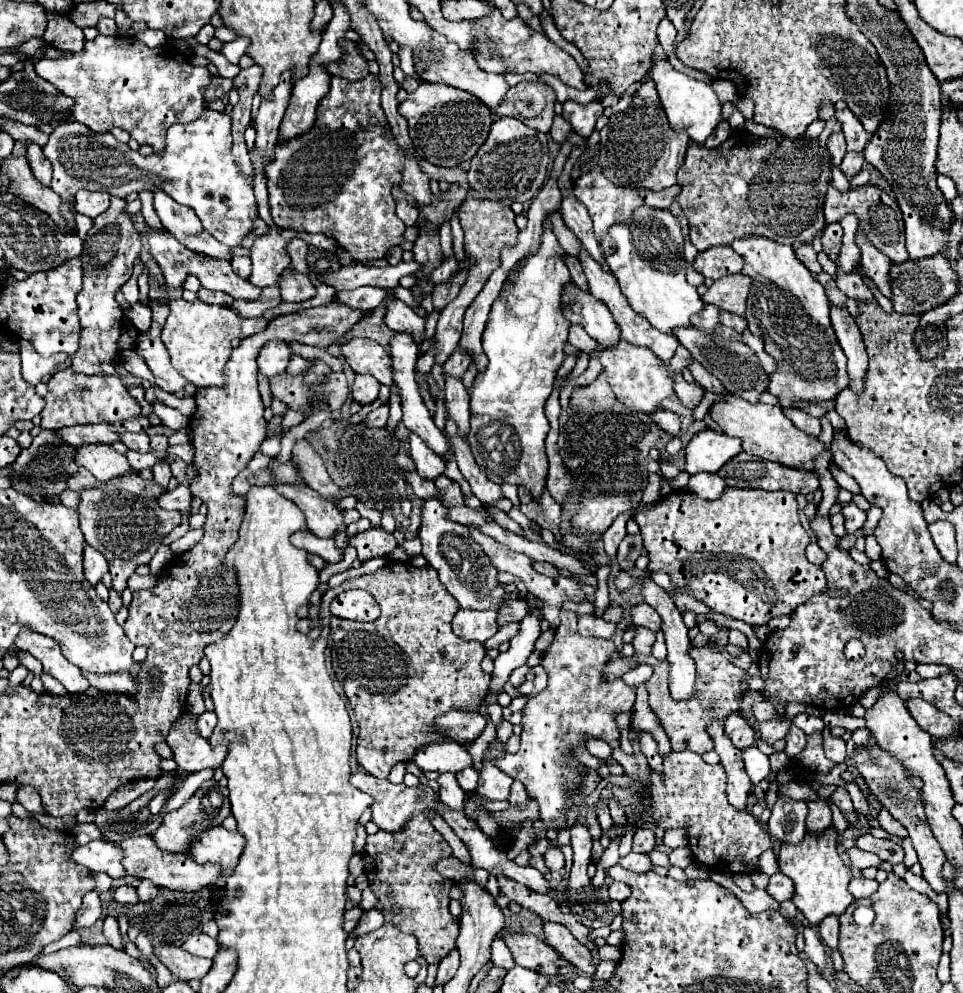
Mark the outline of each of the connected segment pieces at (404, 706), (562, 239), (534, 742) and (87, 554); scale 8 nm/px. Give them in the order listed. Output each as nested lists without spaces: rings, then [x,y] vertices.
[[[387,563],[375,573],[353,577],[343,581],[339,587],[329,589],[323,595],[321,607],[325,609],[329,601],[347,589],[365,589],[369,591],[381,607],[381,617],[373,623],[357,623],[339,617],[329,619],[331,629],[331,661],[337,681],[343,687],[343,693],[353,707],[353,715],[359,727],[357,735],[357,761],[363,765],[367,773],[377,779],[387,779],[391,767],[395,763],[409,761],[413,753],[425,745],[435,741],[445,741],[443,735],[431,729],[431,723],[451,709],[473,711],[481,707],[481,699],[487,695],[489,675],[481,671],[481,661],[485,657],[485,647],[481,643],[469,643],[457,639],[451,631],[451,621],[459,611],[455,597],[439,583],[437,571],[433,567],[413,567],[411,563]]]
[[[557,211],[557,213],[553,213],[551,215],[551,223],[553,223],[553,229],[555,229],[555,235],[557,235],[557,239],[559,239],[559,243],[561,243],[561,247],[569,253],[569,255],[573,255],[573,257],[578,258],[579,253],[581,253],[581,241],[565,227],[565,223],[563,223],[563,219],[561,219],[561,213]]]
[[[561,611],[561,625],[555,631],[555,639],[543,653],[541,665],[547,671],[547,687],[539,695],[531,697],[523,709],[521,719],[521,749],[515,755],[503,755],[495,759],[499,769],[519,779],[529,797],[539,803],[541,821],[553,823],[557,829],[561,821],[563,805],[573,805],[571,793],[577,791],[587,769],[573,757],[573,749],[585,745],[585,737],[597,737],[607,743],[619,739],[615,715],[619,709],[629,711],[635,703],[635,689],[627,687],[621,679],[605,681],[601,669],[609,661],[615,645],[609,639],[581,637],[577,633],[577,615],[573,611]]]
[[[83,543],[83,569],[85,569],[85,579],[93,585],[97,585],[101,577],[109,571],[107,559],[87,543]]]

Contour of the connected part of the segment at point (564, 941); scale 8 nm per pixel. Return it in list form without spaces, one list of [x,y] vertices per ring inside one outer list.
[[[545,923],[543,925],[543,931],[545,931],[545,939],[547,943],[565,959],[569,961],[571,965],[575,965],[581,973],[589,975],[589,977],[595,977],[595,963],[593,963],[593,957],[591,957],[591,951],[579,943],[567,927],[563,925],[557,925],[557,923]]]

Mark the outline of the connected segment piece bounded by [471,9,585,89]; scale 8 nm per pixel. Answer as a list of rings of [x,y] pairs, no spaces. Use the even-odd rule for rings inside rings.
[[[493,9],[487,17],[473,19],[473,57],[479,65],[479,69],[489,73],[551,73],[559,77],[565,85],[575,89],[585,89],[583,71],[575,63],[575,59],[559,49],[555,43],[551,43],[545,33],[529,29],[519,17],[505,19],[499,9]]]

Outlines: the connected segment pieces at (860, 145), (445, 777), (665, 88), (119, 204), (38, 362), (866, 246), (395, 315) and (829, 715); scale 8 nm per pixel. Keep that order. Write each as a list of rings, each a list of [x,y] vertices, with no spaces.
[[[849,109],[835,111],[835,117],[843,123],[843,133],[845,133],[845,141],[847,141],[847,151],[863,151],[871,135],[863,129],[861,121],[859,121]]]
[[[441,773],[437,783],[439,783],[439,797],[441,797],[441,801],[445,805],[453,807],[453,809],[463,809],[467,793],[459,787],[459,783],[455,779],[455,773]]]
[[[667,57],[655,59],[651,71],[647,73],[647,79],[651,79],[655,83],[655,89],[659,93],[661,105],[667,113],[669,125],[675,131],[685,131],[691,137],[691,141],[695,141],[699,145],[705,143],[705,139],[713,133],[713,129],[721,121],[721,103],[719,103],[715,91],[711,89],[711,85],[701,83],[699,79],[673,69],[673,65],[667,61]]]
[[[111,197],[111,207],[93,219],[93,227],[87,233],[85,247],[83,247],[83,289],[77,295],[79,303],[79,323],[81,323],[81,335],[79,335],[79,351],[73,355],[71,367],[77,373],[85,375],[101,375],[101,361],[113,361],[119,351],[119,335],[121,335],[121,323],[123,323],[123,311],[119,303],[115,301],[115,293],[121,289],[121,285],[131,277],[133,265],[141,255],[141,243],[143,237],[135,229],[131,215],[125,213],[127,201],[121,197]]]
[[[25,339],[19,341],[19,355],[21,355],[21,361],[23,361],[23,379],[33,383],[33,385],[47,379],[57,365],[67,361],[65,353],[57,353],[57,355],[51,355],[51,357],[41,357],[33,349],[33,345]]]
[[[861,231],[855,233],[855,243],[861,249],[861,265],[863,265],[865,273],[875,281],[875,285],[879,287],[879,291],[885,297],[891,297],[891,287],[889,287],[889,263],[891,263],[891,259],[887,259]]]
[[[387,299],[387,313],[385,313],[385,325],[391,329],[391,331],[409,331],[415,339],[417,339],[417,345],[423,343],[423,331],[425,331],[425,319],[419,317],[407,303],[399,301],[399,299]]]
[[[825,711],[823,723],[825,723],[827,729],[843,727],[847,731],[855,731],[859,727],[865,727],[865,719],[863,717],[851,717],[851,715],[845,715],[843,711]]]

